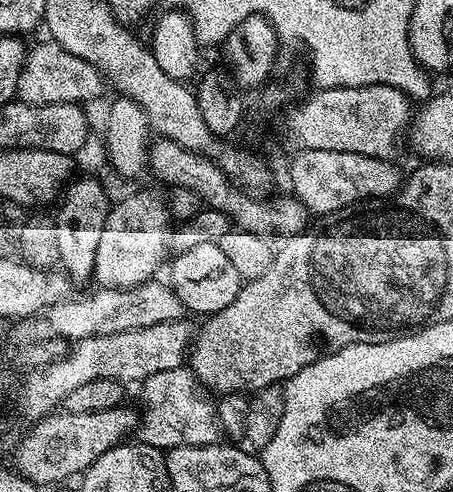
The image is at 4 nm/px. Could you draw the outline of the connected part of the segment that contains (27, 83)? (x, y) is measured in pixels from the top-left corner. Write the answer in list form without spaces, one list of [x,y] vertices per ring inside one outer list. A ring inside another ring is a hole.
[[[54,40],[46,41],[28,49],[23,71],[17,80],[18,101],[27,102],[30,106],[44,106],[66,102],[86,104],[94,98],[104,97],[105,79],[98,68],[81,60],[81,56],[73,56],[73,52],[65,52],[65,48],[61,48],[61,44]]]

